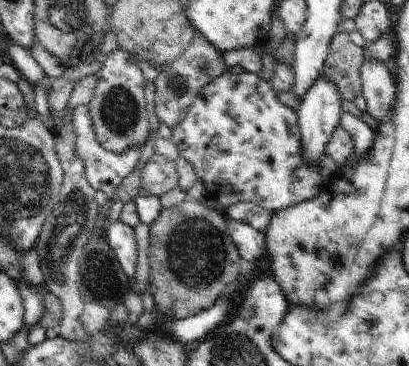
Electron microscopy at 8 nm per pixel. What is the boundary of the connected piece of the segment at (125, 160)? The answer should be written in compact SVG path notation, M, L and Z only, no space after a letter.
M86 105L76 107L69 119L72 121L74 132L78 137L78 140L76 140L75 158L80 158L80 161L84 162L86 180L88 180L91 188L106 193L108 198L113 200L115 192L122 183L122 180L135 170L138 160L140 160L141 148L132 148L132 150L122 152L122 154L114 154L114 152L104 150L95 138L93 120L90 118L89 110Z

